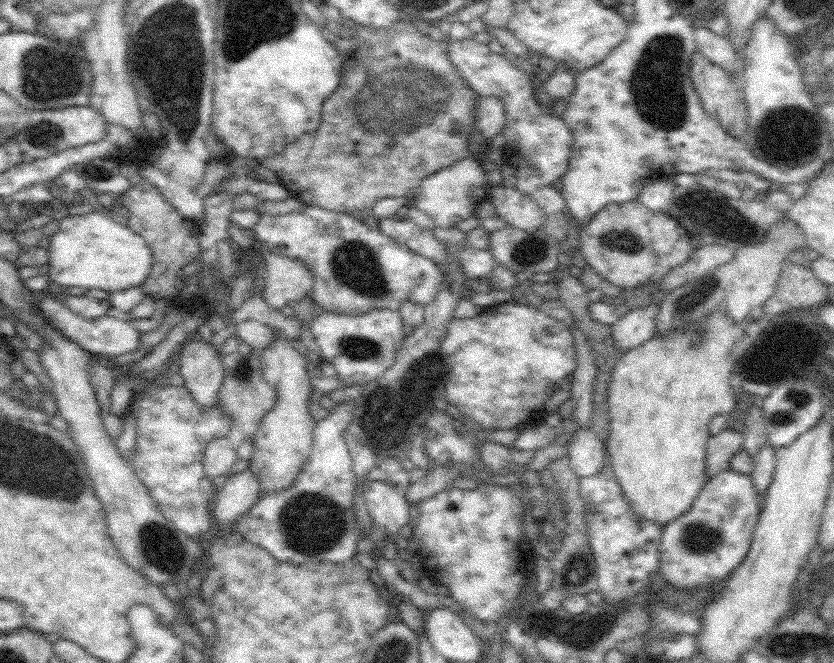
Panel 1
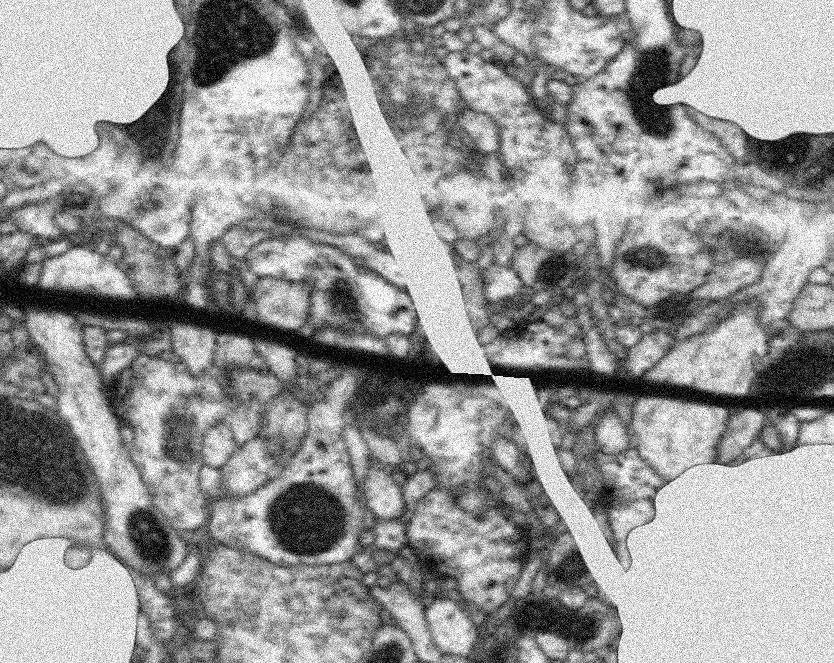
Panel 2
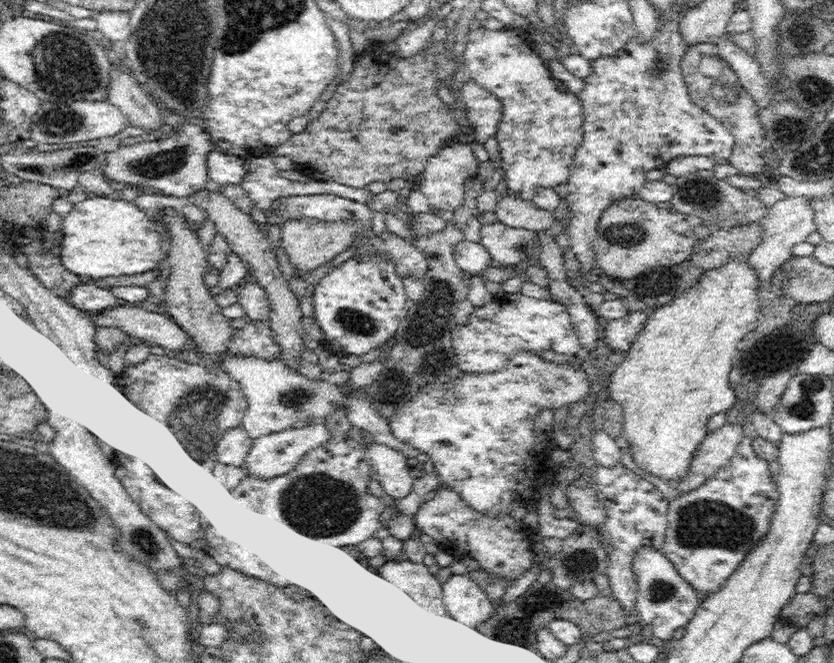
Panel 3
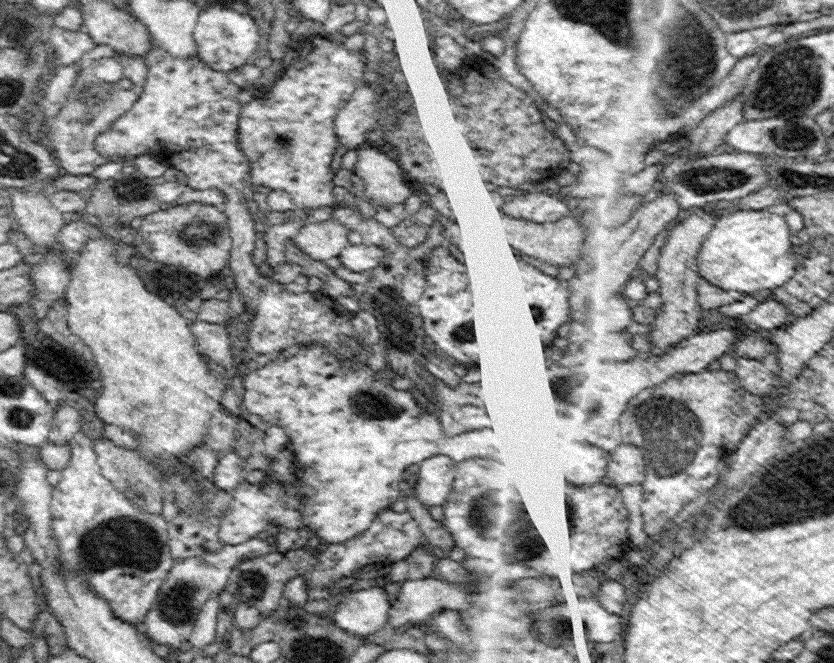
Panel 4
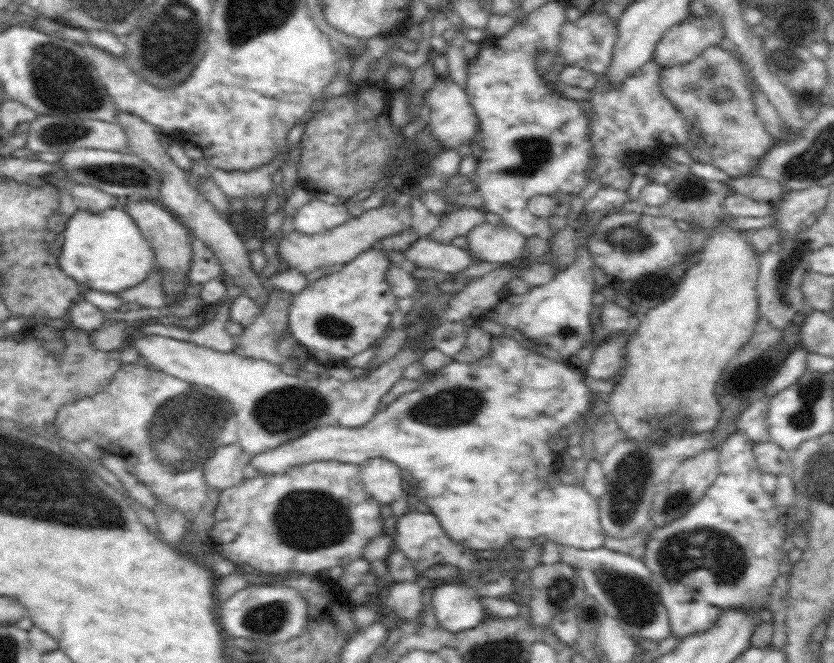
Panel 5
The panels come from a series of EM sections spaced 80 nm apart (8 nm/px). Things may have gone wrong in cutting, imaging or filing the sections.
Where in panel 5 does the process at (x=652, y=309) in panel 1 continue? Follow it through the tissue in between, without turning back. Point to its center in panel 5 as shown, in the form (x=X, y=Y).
(x=606, y=362)

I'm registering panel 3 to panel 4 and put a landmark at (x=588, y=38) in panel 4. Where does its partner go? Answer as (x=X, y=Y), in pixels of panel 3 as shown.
(x=266, y=42)

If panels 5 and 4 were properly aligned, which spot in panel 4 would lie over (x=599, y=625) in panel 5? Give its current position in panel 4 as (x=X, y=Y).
(x=216, y=623)

